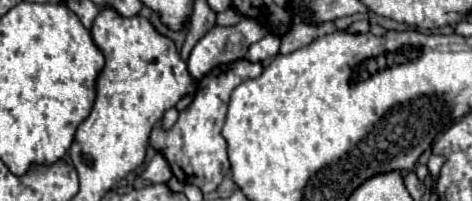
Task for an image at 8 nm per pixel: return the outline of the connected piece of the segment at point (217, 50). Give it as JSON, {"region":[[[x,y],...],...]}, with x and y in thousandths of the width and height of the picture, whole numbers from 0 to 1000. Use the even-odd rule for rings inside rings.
{"region":[[[513,85],[513,104],[496,134],[453,124],[407,244],[398,353],[407,353],[411,393],[428,393],[458,323],[517,294],[525,234],[559,174],[568,174],[568,144],[530,85]]]}

